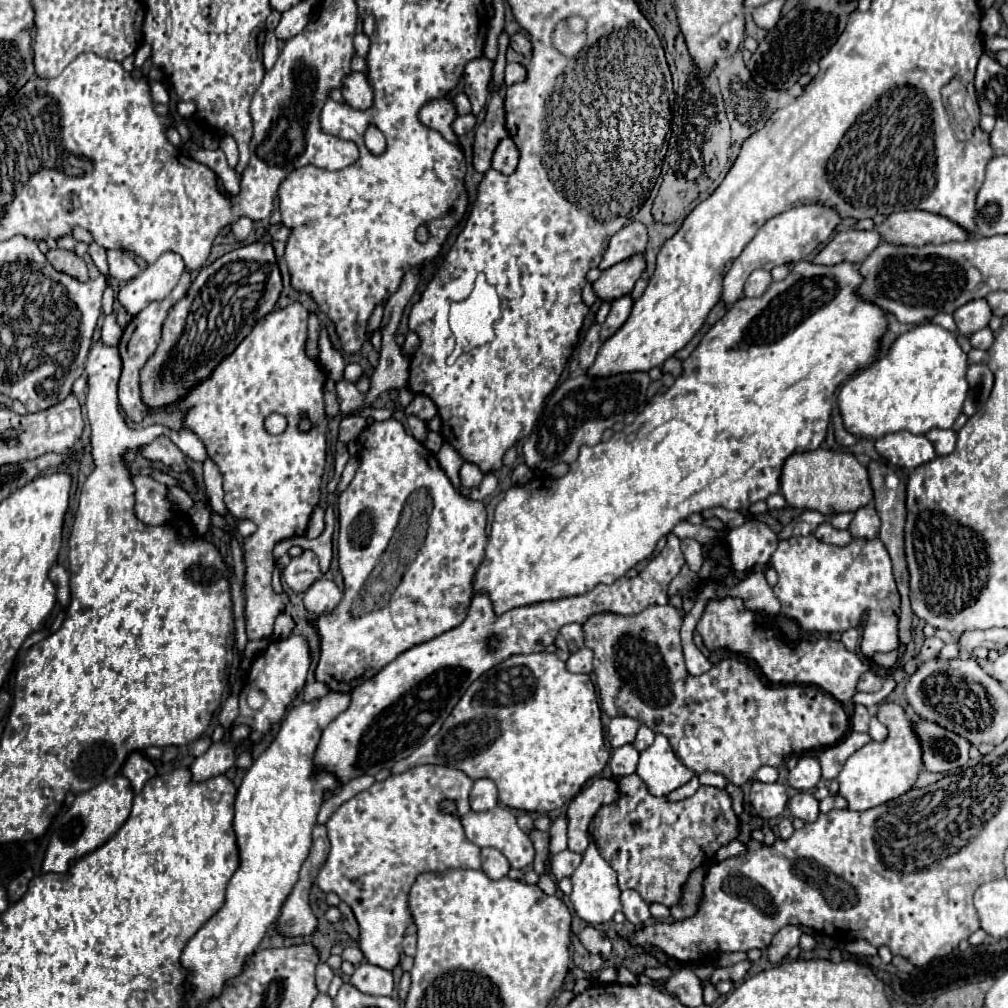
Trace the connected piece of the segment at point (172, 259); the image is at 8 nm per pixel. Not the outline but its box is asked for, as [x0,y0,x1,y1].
[117,252,183,316]

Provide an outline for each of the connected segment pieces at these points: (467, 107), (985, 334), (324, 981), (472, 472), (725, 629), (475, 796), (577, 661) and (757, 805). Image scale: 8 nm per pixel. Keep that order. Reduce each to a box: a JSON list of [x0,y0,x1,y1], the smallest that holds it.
[[451,94,471,116],[971,326,993,350],[315,966,333,994],[459,462,483,488],[697,596,871,704],[469,778,497,812],[567,648,593,674],[749,782,787,818]]

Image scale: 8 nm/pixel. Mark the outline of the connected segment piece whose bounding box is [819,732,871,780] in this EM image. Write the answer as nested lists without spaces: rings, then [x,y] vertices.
[[[851,732],[845,740],[841,740],[835,746],[829,746],[821,752],[819,762],[821,762],[821,770],[823,770],[823,778],[825,780],[833,780],[837,778],[837,774],[841,772],[845,760],[859,750],[861,746],[865,746],[869,742],[869,734],[859,734],[859,732]]]

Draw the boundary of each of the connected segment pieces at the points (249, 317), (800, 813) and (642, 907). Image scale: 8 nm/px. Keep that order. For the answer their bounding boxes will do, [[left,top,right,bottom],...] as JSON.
[[141,242,283,408],[789,792,819,822],[621,890,651,926]]

